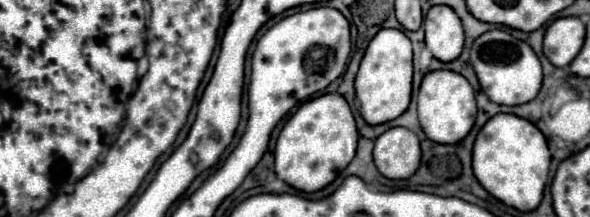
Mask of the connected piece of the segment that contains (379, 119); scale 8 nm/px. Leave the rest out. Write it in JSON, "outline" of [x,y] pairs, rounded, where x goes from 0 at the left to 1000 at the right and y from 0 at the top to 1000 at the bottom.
{"outline":[[[644,134],[620,217],[607,346],[603,447],[614,465],[610,521],[620,567],[644,576],[678,539],[697,465],[700,369],[700,226],[695,180],[675,134]]]}

